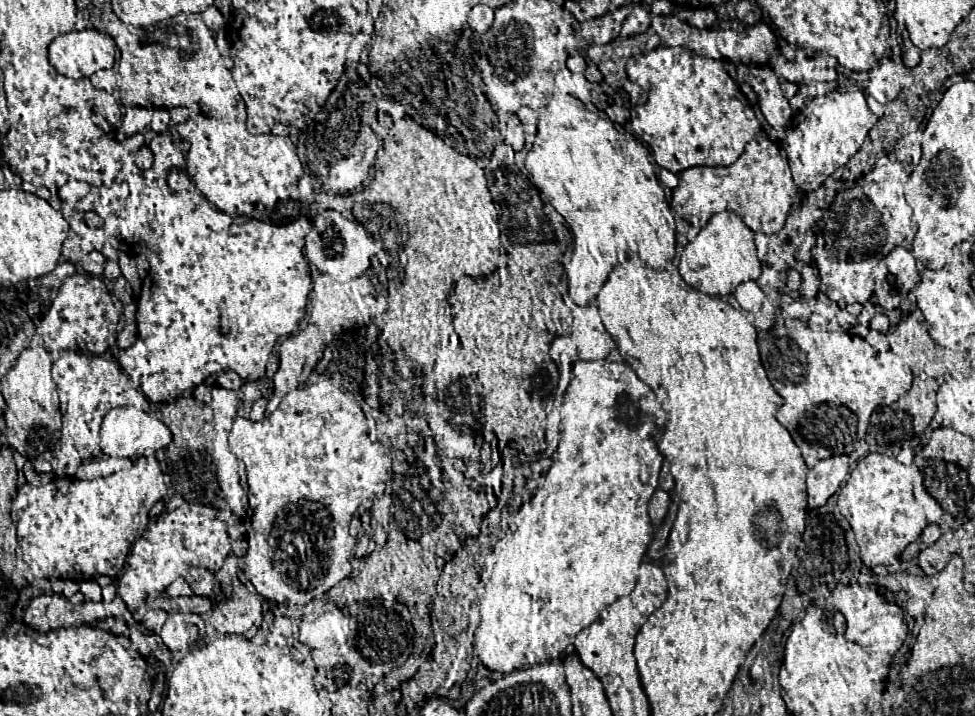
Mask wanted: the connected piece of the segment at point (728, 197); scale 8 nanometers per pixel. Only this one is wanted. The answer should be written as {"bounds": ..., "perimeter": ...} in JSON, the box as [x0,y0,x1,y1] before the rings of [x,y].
{"bounds":[673,137,797,235],"perimeter":[[[765,137],[753,139],[735,163],[723,167],[689,167],[679,173],[679,185],[673,189],[673,211],[693,227],[707,225],[709,217],[719,211],[735,211],[753,233],[771,235],[787,219],[787,211],[797,199],[797,185],[787,167],[779,145]]]}

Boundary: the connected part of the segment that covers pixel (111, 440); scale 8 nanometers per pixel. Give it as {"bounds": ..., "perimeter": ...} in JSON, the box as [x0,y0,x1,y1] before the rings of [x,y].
{"bounds":[99,405,171,459],"perimeter":[[[133,405],[113,407],[103,417],[99,447],[105,455],[117,455],[117,457],[129,457],[131,459],[131,457],[143,455],[143,451],[147,451],[147,449],[167,447],[169,443],[171,443],[171,433],[165,427],[165,423],[159,421],[157,417],[143,413],[141,409],[137,409]]]}

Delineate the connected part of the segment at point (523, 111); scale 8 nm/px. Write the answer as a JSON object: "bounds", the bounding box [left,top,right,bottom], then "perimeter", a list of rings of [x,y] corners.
{"bounds":[517,107,537,137],"perimeter":[[[521,107],[521,109],[517,111],[517,115],[519,115],[519,119],[521,119],[523,127],[525,127],[525,133],[531,135],[531,137],[535,137],[535,129],[537,129],[537,113],[535,113],[533,109],[529,109],[529,107]]]}

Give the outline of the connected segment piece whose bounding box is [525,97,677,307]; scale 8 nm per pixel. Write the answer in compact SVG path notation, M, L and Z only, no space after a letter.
M555 97L547 105L547 113L539 119L537 139L533 141L525 169L531 173L535 185L553 209L569 223L575 235L575 247L565 263L567 293L573 303L581 307L595 305L601 285L609 271L629 257L641 259L647 267L661 271L675 253L676 223L664 194L664 186L658 179L651 162L650 151L631 133L621 133L611 121L585 111L571 97Z

